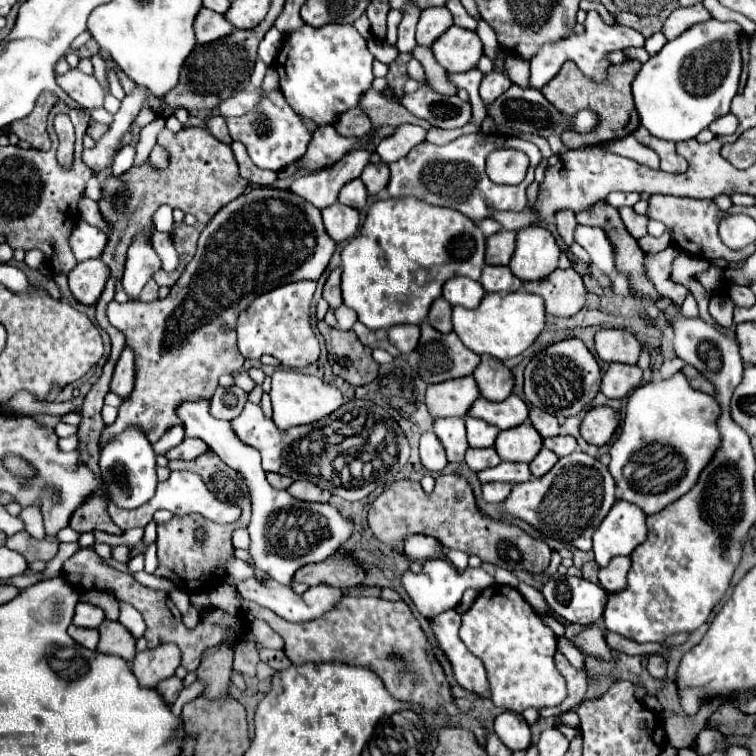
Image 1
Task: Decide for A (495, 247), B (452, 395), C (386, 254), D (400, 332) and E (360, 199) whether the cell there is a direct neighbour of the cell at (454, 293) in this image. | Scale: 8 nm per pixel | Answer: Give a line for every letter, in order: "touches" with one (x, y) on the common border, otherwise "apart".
A: apart
B: apart
C: touches (461, 276)
D: apart
E: apart

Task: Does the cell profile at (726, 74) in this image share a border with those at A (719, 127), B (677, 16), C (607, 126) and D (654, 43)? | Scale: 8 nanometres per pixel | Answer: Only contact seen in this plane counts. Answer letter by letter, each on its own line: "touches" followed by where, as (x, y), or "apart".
A: touches (718, 118)
B: touches (688, 28)
C: touches (632, 95)
D: touches (660, 50)

